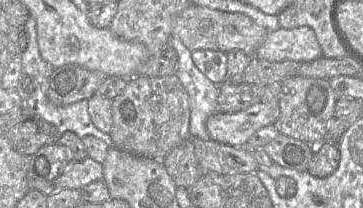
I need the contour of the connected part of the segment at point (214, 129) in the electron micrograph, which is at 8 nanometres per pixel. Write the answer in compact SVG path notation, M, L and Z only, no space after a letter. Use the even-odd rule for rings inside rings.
M257 103L236 113L214 113L206 121L210 139L232 147L245 147L249 138L259 129L274 125L274 111Z

